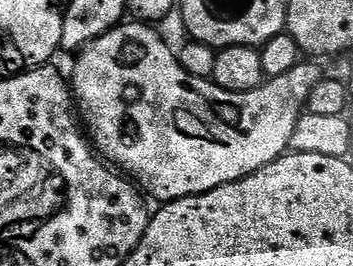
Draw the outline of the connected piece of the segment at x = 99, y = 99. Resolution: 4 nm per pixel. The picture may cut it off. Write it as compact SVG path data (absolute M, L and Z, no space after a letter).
M127 24L115 26L112 30L107 30L102 36L98 36L93 42L88 43L83 50L79 51L77 58L80 59L76 62L76 71L73 72L72 78L70 74L70 85L75 97L79 99L79 101L80 98L84 101L82 114L86 119L86 130L90 135L91 145L95 147L113 167L119 168L129 179L139 183L145 195L151 196L151 194L153 194L158 200L157 203L163 204L165 202L173 202L179 198L189 198L195 194L205 194L214 188L225 186L231 182L237 182L246 176L250 176L254 172L258 172L263 166L273 162L275 158L280 157L281 154L285 153L285 151L291 147L294 128L298 124L300 115L305 113L308 97L312 95L312 91L315 90L322 77L322 71L312 63L315 61L301 60L297 66L290 68L290 72L286 72L286 76L267 79L264 85L258 87L258 89L251 90L245 94L239 94L233 90L224 90L207 78L195 78L194 76L190 76L182 68L179 57L174 53L174 50L171 50L171 48L152 31L155 29L153 29L151 25L132 25L136 26L127 26Z

